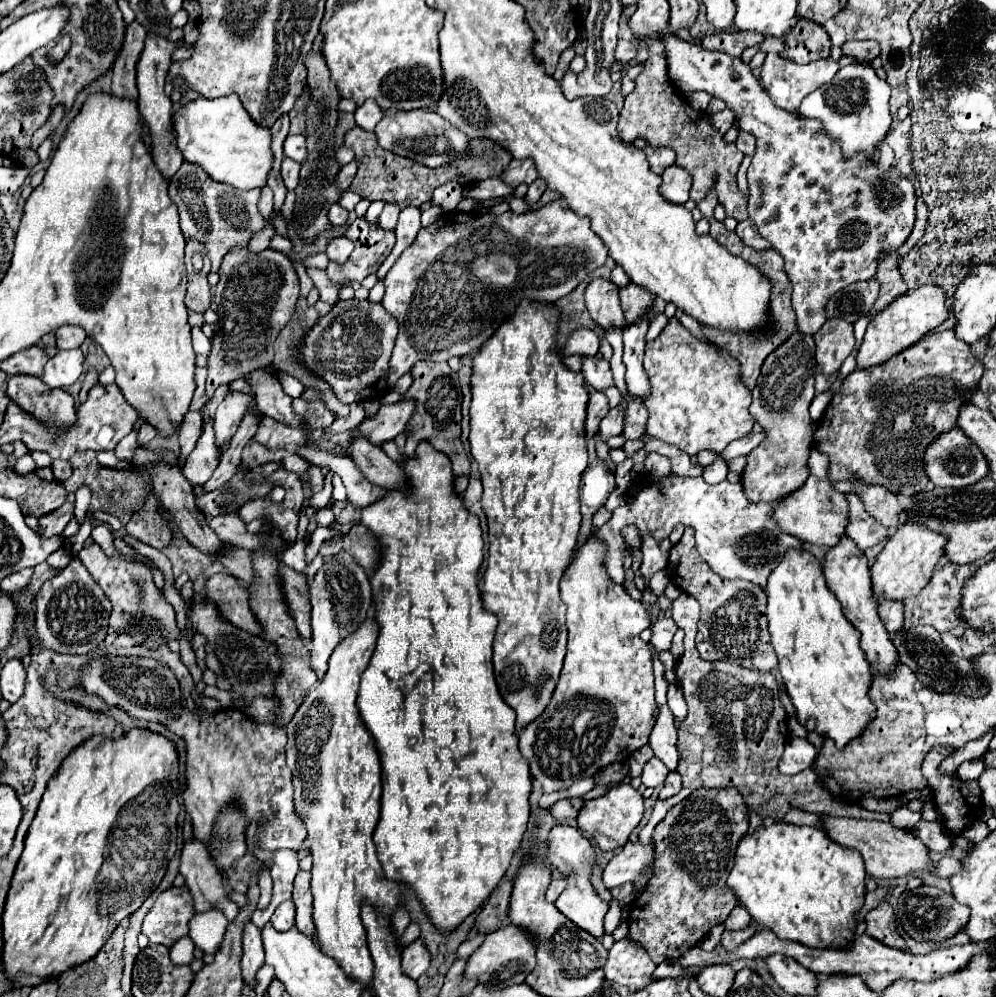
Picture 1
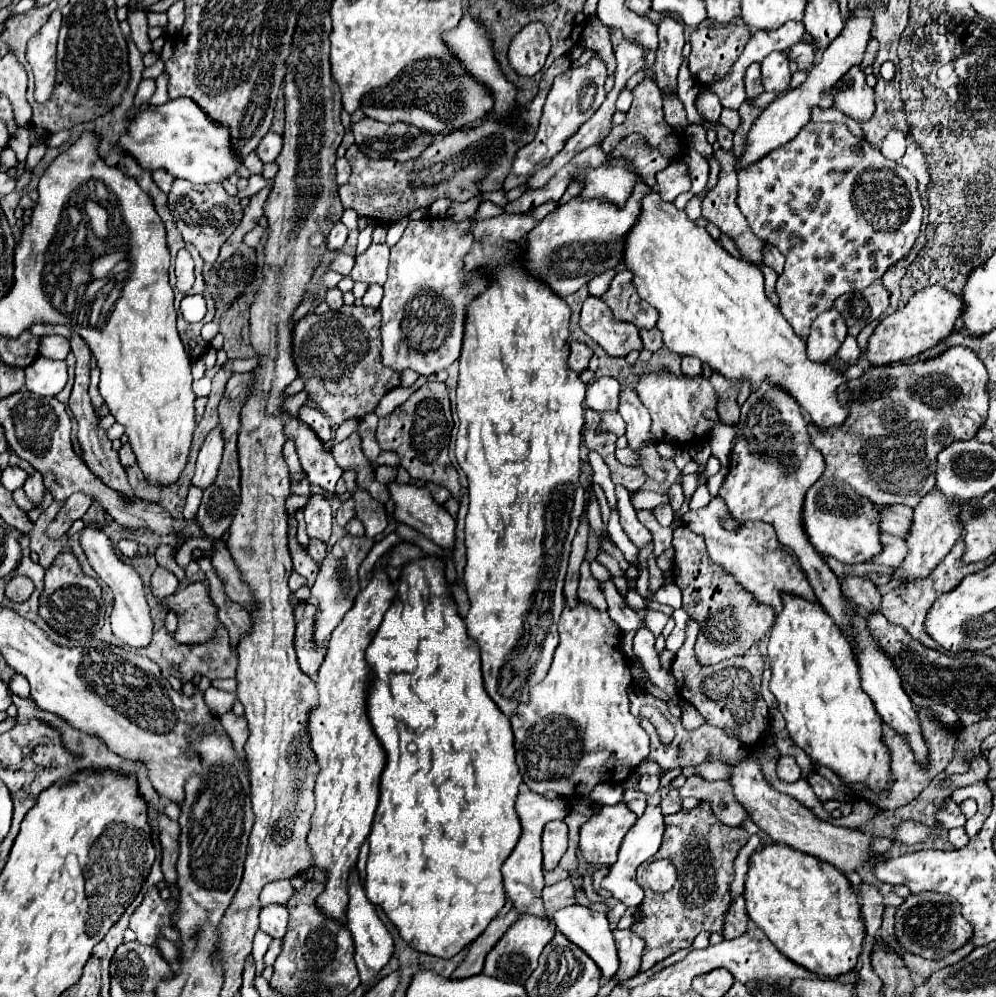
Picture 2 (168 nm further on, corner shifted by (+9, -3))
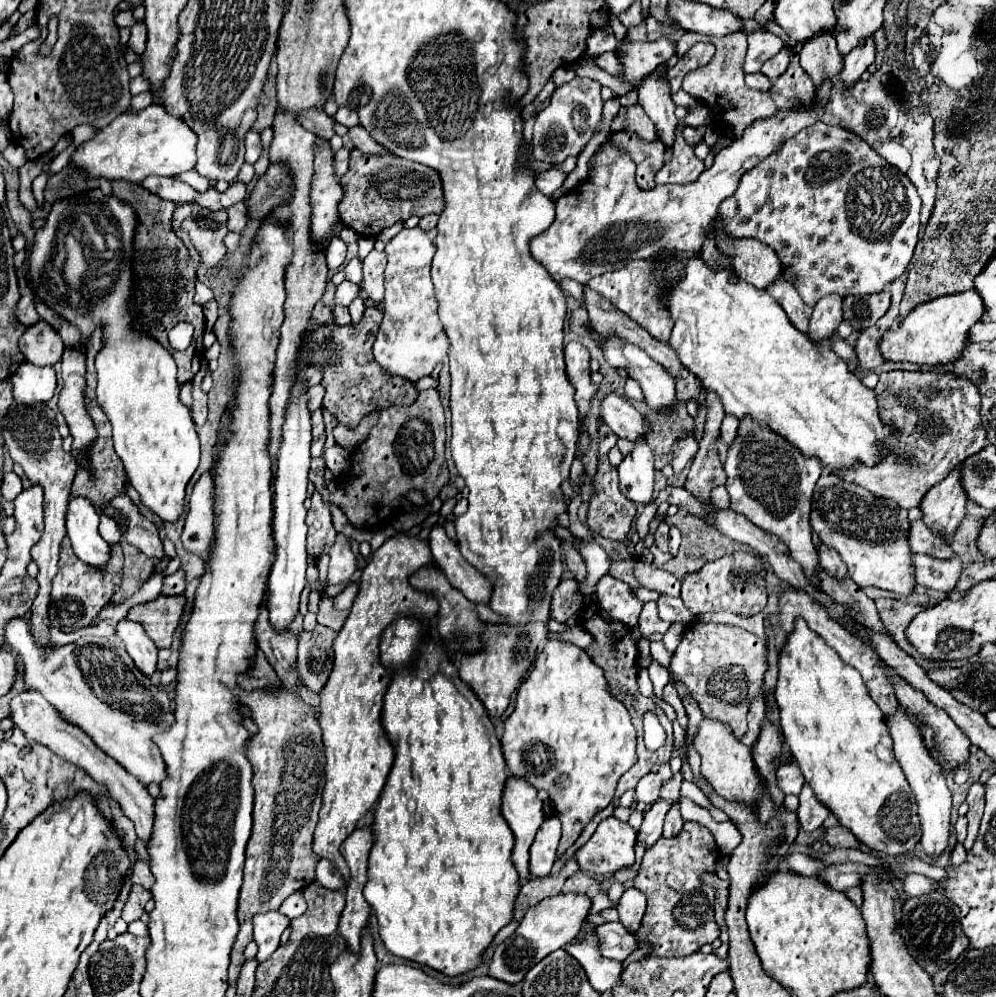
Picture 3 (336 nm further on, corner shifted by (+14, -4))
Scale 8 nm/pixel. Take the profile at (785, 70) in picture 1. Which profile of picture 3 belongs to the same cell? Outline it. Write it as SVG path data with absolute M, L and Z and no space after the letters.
M781 50L779 54L775 54L773 58L769 58L769 60L763 64L761 72L773 82L773 80L777 80L777 78L787 70L787 66L789 66L789 54L787 54L785 50Z

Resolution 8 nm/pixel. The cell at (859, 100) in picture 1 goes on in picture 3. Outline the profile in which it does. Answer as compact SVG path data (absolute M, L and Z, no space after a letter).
M867 38L861 46L851 50L843 60L843 70L839 74L843 80L843 88L851 88L867 70L867 66L873 62L875 62L875 44L871 38Z

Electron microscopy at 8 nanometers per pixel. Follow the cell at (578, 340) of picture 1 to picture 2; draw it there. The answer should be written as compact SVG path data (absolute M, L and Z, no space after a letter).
M572 341L570 343L570 369L574 373L582 373L588 369L588 363L590 363L590 357L592 357L592 349L586 345L586 343L580 343L580 341Z

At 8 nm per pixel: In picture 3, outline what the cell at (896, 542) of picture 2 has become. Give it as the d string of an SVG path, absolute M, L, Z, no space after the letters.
M913 554L913 578L917 584L935 588L939 592L949 594L955 588L955 582L961 574L961 560L957 556L949 558L949 562L939 558L929 558L929 554Z

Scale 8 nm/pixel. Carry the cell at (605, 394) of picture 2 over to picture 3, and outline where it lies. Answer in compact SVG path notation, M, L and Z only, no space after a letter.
M607 394L599 404L601 420L621 438L637 440L647 436L647 426L643 414L635 410L627 398L617 394Z

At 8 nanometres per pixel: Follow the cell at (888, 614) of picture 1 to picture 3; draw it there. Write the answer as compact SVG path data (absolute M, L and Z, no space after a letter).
M821 546L821 550L819 550L819 562L821 562L823 570L829 572L829 576L833 576L833 578L837 578L837 580L849 578L847 566L843 564L843 560L839 558L839 554L837 554L835 550L831 550L831 548L827 548L827 546Z

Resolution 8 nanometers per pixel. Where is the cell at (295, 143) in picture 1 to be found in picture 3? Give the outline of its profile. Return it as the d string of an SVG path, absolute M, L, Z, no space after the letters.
M249 132L245 136L245 146L247 146L247 152L245 152L245 162L249 164L255 164L263 152L263 142L261 142L261 136L257 132Z

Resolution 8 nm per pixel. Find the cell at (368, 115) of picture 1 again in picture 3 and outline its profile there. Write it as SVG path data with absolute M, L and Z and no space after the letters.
M341 106L339 110L337 110L337 114L335 114L335 120L339 122L339 124L343 124L343 126L355 126L359 120L357 120L357 112L355 110L351 110L351 108L347 108L347 106Z

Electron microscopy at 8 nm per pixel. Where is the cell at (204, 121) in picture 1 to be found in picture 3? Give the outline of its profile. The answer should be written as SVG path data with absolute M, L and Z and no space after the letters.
M151 104L145 110L139 112L129 112L117 116L109 126L97 130L95 138L79 146L73 154L73 162L77 166L83 166L91 176L103 176L107 180L129 180L129 182L143 182L147 176L157 174L157 176L175 176L183 174L189 170L195 170L197 156L195 156L195 144L197 144L197 134L187 126L183 118L177 118L167 112L165 106L161 104Z

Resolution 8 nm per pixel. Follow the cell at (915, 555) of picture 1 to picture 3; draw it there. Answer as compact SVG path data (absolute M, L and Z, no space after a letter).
M955 468L945 480L935 484L921 500L923 522L943 540L949 540L965 518L967 496L961 488L961 476Z

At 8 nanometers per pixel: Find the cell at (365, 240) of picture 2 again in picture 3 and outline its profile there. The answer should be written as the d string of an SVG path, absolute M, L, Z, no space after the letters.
M355 254L355 256L345 264L343 272L345 272L347 280L351 280L351 282L355 282L355 284L361 282L361 260L359 260L359 254Z

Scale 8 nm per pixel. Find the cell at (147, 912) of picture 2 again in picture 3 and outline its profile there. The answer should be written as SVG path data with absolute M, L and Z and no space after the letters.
M135 884L135 886L131 888L131 894L129 894L127 902L125 902L125 908L123 908L121 918L123 918L125 922L139 920L141 914L145 912L145 902L147 902L149 898L151 898L151 892L147 892L143 886Z

